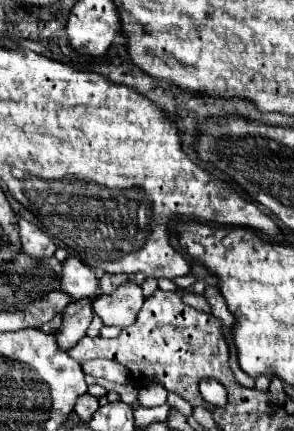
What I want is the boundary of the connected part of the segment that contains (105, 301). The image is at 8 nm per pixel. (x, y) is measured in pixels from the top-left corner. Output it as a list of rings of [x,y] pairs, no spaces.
[[[126,281],[120,287],[116,287],[114,293],[98,295],[92,301],[92,309],[104,321],[104,325],[128,327],[134,323],[142,303],[142,287],[136,281]]]

